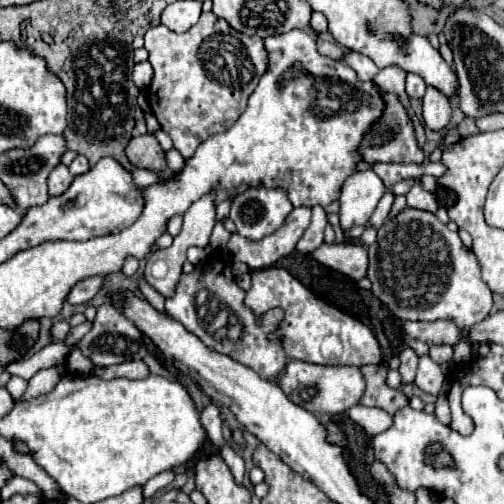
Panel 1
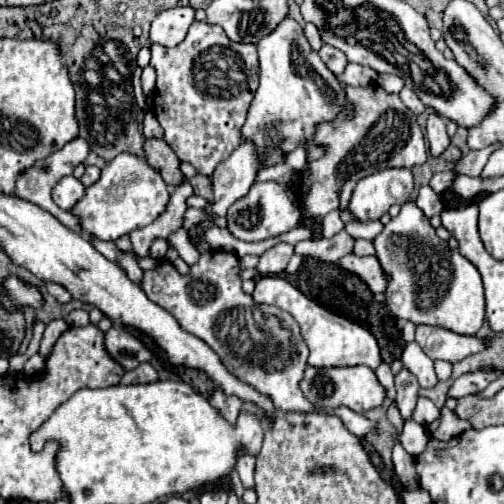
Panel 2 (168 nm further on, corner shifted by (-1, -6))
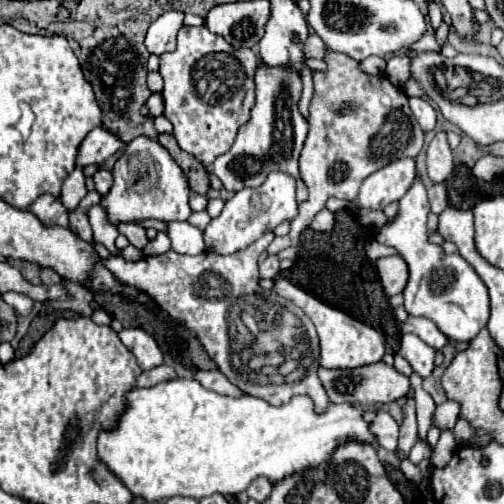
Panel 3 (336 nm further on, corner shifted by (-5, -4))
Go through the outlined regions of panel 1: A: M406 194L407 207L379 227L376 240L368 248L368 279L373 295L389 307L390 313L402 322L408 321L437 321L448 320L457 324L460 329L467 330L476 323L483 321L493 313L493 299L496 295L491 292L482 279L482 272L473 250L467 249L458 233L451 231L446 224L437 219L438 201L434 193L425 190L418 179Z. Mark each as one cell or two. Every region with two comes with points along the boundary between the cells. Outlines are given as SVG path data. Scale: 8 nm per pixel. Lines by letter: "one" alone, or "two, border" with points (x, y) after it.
A: two, border (408, 206), (428, 210), (433, 213)

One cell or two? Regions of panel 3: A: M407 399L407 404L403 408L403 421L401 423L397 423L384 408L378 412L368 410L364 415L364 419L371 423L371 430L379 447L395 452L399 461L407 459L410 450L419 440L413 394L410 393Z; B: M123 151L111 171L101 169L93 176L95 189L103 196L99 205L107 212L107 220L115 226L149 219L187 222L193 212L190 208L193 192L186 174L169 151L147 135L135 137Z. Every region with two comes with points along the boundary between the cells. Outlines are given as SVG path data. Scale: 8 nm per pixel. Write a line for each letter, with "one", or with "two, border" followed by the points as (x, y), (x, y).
A: two, border (401, 423), (398, 437), (395, 451)
B: two, border (111, 171), (112, 183), (108, 192), (103, 196)

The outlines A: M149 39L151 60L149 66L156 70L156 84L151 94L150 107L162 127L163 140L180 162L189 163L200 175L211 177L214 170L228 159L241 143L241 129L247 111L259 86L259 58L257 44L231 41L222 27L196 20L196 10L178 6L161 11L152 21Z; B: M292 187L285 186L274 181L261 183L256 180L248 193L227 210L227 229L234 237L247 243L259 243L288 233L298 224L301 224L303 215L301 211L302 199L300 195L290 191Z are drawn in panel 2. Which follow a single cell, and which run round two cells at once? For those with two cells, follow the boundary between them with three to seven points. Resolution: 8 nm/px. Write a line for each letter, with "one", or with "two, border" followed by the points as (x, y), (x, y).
A: two, border (195, 19), (186, 31), (185, 37), (174, 46), (164, 46), (157, 42), (151, 43)
B: one

